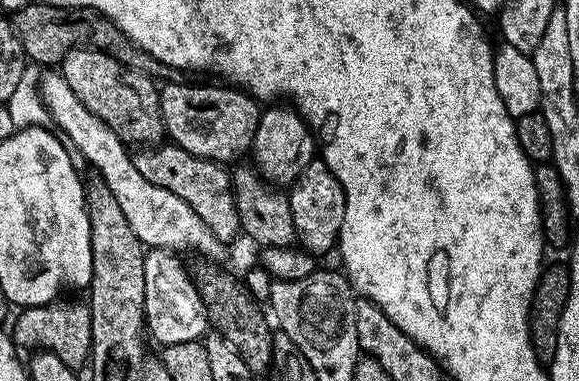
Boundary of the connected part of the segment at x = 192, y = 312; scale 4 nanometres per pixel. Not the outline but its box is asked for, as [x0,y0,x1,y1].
[145,249,209,348]

